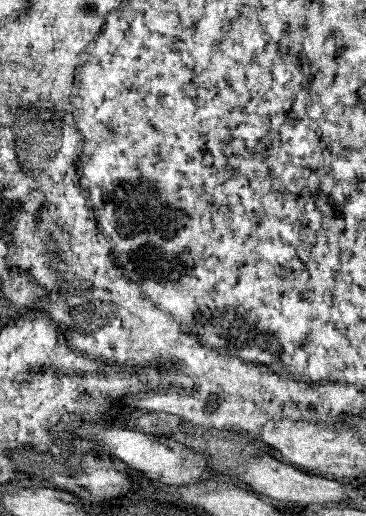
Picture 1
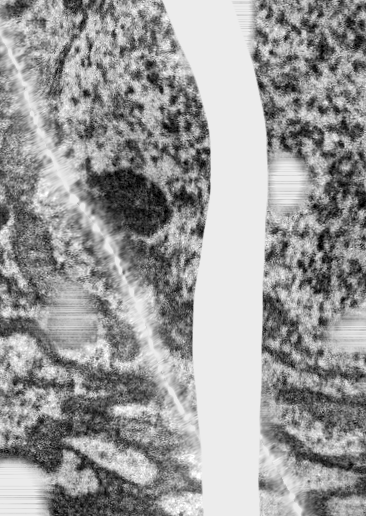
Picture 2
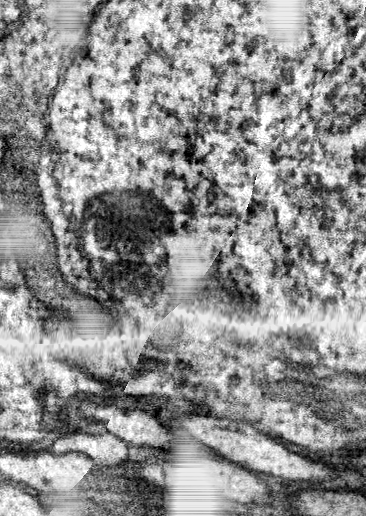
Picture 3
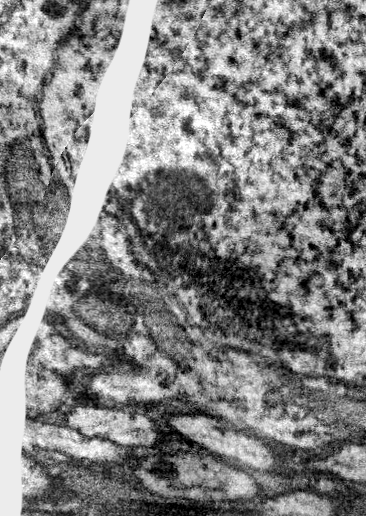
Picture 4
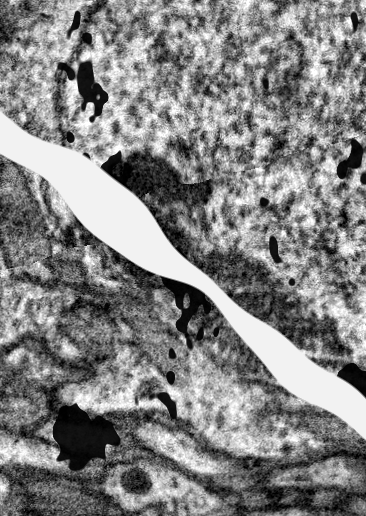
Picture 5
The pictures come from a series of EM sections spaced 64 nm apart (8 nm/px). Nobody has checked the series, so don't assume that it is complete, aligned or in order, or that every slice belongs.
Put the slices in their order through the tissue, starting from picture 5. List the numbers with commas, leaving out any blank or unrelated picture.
5, 4, 3, 2, 1

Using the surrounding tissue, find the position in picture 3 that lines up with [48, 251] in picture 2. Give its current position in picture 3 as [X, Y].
[49, 254]

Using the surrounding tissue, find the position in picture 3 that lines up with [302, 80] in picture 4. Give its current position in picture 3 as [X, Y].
[255, 99]

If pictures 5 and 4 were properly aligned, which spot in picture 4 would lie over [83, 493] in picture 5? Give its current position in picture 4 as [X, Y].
[104, 476]

